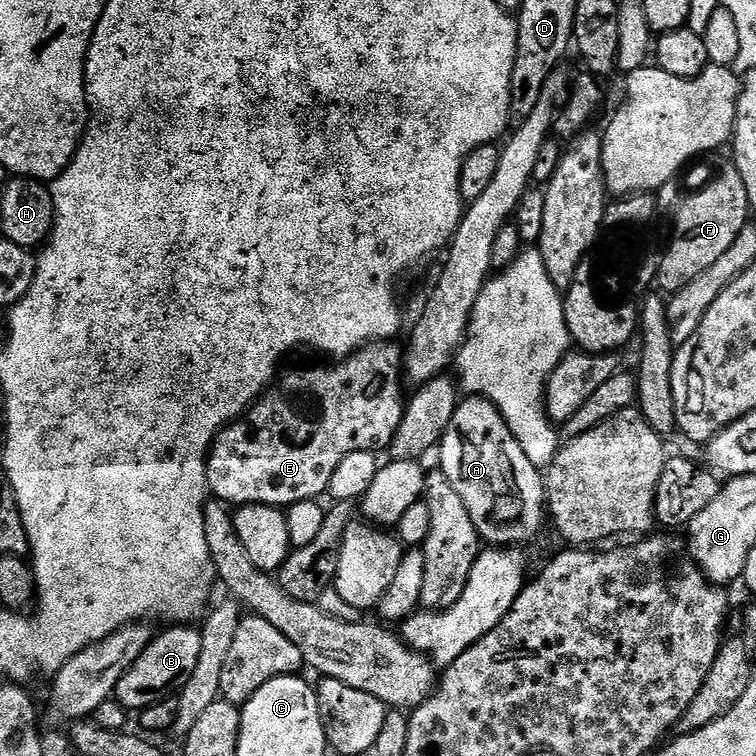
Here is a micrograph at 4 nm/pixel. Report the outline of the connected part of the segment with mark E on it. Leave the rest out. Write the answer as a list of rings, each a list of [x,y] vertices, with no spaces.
[[[373,342],[351,356],[343,357],[339,362],[332,362],[329,368],[300,368],[289,376],[281,375],[278,380],[280,388],[273,387],[264,393],[239,420],[232,421],[226,428],[222,428],[212,443],[212,449],[208,452],[208,490],[217,501],[228,506],[243,506],[246,504],[270,504],[273,508],[287,509],[289,504],[297,504],[303,500],[315,500],[323,497],[330,486],[330,478],[334,478],[334,470],[346,458],[346,454],[355,452],[374,452],[388,450],[392,445],[392,439],[403,420],[406,405],[406,393],[400,389],[402,382],[402,348],[396,342]]]

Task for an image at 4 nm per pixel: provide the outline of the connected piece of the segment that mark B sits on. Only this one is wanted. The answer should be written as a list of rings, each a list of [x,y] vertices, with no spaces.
[[[168,626],[164,633],[153,635],[142,650],[138,662],[126,670],[118,682],[114,698],[125,710],[149,708],[163,700],[173,699],[190,682],[202,654],[202,634],[196,626]]]

